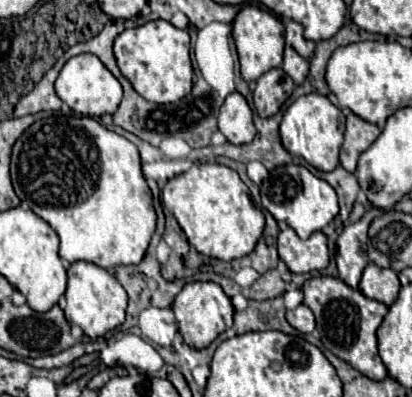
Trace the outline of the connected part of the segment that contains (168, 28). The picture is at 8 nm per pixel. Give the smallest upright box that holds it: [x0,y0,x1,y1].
[114,20,194,102]

